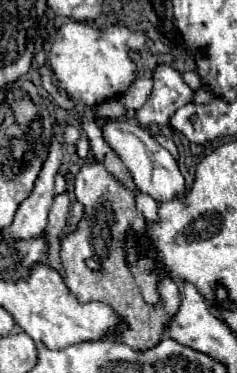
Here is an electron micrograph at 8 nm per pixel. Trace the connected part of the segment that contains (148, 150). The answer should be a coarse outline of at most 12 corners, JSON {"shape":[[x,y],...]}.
{"shape":[[128,118],[106,120],[102,136],[136,188],[158,204],[186,192],[166,148]]}

